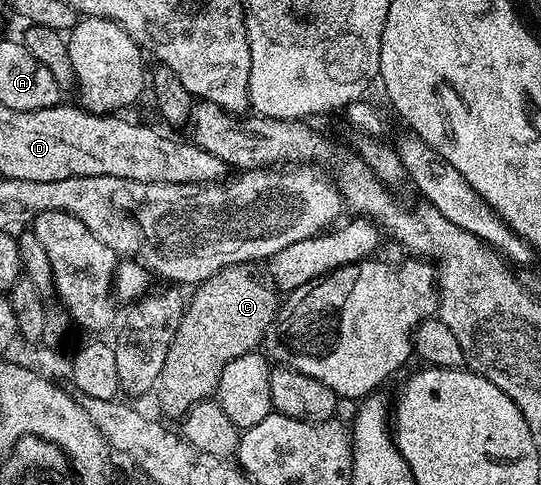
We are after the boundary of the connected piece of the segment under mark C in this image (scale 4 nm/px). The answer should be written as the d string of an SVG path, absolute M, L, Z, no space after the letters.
M230 264L203 280L187 301L178 334L174 334L174 342L170 342L170 354L166 354L160 383L154 392L170 415L183 417L198 402L209 399L222 378L222 370L226 370L234 358L257 351L265 343L282 300L277 289L267 279L259 280L252 270L246 264Z

